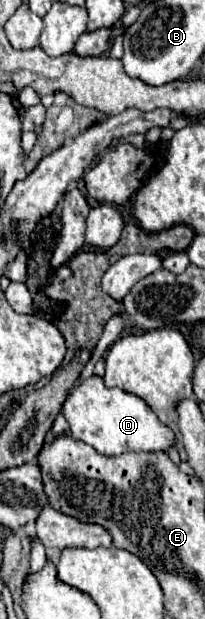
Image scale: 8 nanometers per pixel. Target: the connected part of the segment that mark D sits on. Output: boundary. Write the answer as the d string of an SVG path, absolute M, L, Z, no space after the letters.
M92 375L88 381L76 385L70 391L62 413L70 423L72 437L92 445L100 455L106 457L118 457L128 451L166 453L170 447L178 445L174 431L164 425L140 397L134 397L124 391L108 391L104 381L96 375Z

